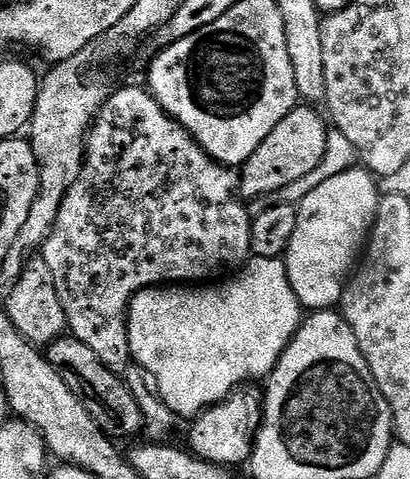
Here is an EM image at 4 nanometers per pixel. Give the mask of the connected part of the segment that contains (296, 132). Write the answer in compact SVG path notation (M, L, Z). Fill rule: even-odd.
M295 106L278 123L276 130L272 130L272 134L268 134L268 138L256 146L256 154L252 154L252 158L241 165L238 176L238 191L243 201L258 200L273 192L274 195L281 194L285 188L292 186L292 182L300 182L304 174L312 174L312 170L320 166L326 149L330 146L331 129L327 117L318 111L314 106Z

